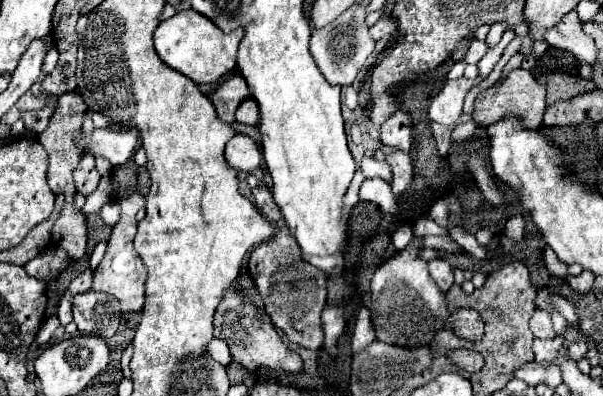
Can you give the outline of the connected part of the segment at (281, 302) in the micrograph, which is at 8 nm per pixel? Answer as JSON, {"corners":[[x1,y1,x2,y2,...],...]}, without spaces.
{"corners":[[259,185,253,189,253,197,257,209,277,227,275,237,253,249,249,259,249,275,263,299,263,309,271,317,273,325,279,327,291,343,305,349,319,349,325,337,321,325,321,309,327,299,327,275,321,269,315,269,311,263,305,263,305,259,301,257,301,247,287,229,285,217,277,209,269,189]]}

